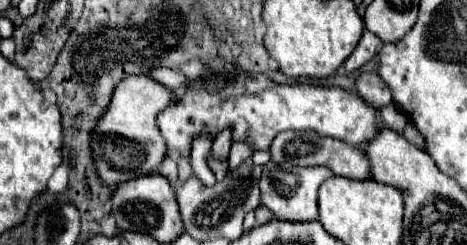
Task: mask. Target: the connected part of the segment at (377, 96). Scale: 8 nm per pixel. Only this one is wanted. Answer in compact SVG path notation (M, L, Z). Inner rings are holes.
M363 72L357 82L355 82L355 88L359 92L361 98L365 98L369 104L373 106L387 106L389 102L393 102L393 96L391 96L391 90L389 86L381 80L381 76L377 72Z

